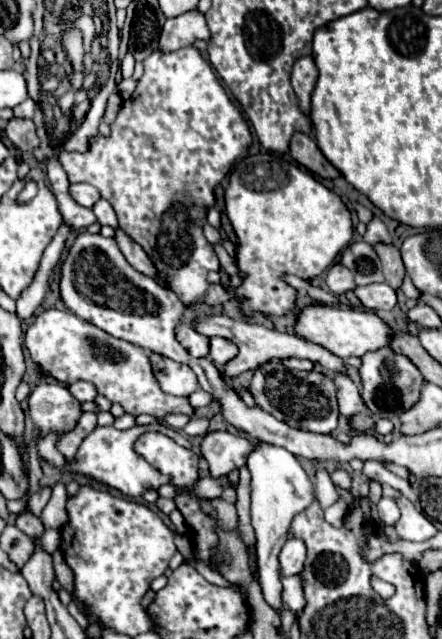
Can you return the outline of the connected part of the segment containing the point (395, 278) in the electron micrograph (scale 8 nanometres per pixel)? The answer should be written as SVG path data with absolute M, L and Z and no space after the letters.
M376 243L374 249L376 249L376 255L382 261L386 283L390 287L398 289L402 285L402 279L404 279L404 273L406 273L402 257L400 257L400 251L392 243Z

